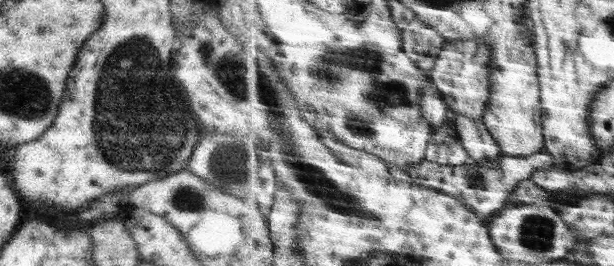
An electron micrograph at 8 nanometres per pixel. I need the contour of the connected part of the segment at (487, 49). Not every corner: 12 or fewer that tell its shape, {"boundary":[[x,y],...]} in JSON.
{"boundary":[[453,41],[429,72],[453,115],[485,118],[493,45]]}

